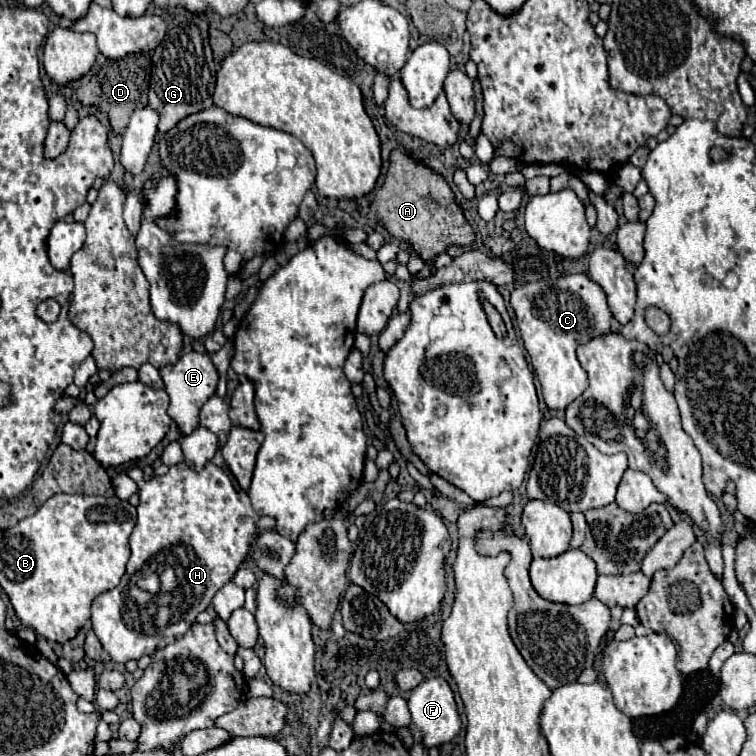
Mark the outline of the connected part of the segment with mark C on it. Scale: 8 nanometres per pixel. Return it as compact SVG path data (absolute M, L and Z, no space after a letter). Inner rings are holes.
M568 274L554 282L528 282L512 290L510 304L516 312L516 322L524 340L524 348L528 350L532 368L540 380L542 396L550 410L566 410L570 402L574 402L586 390L586 372L576 358L576 348L580 344L590 342L596 336L606 336L614 332L614 316L606 304L606 294L600 284L592 282L586 274Z

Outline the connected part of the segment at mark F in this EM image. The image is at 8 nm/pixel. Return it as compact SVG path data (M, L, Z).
M430 678L418 684L408 698L408 708L412 714L412 722L414 722L412 734L414 738L422 738L422 742L426 742L428 748L450 742L460 732L462 722L460 722L456 700L454 700L454 692L448 686L448 682L442 678Z

